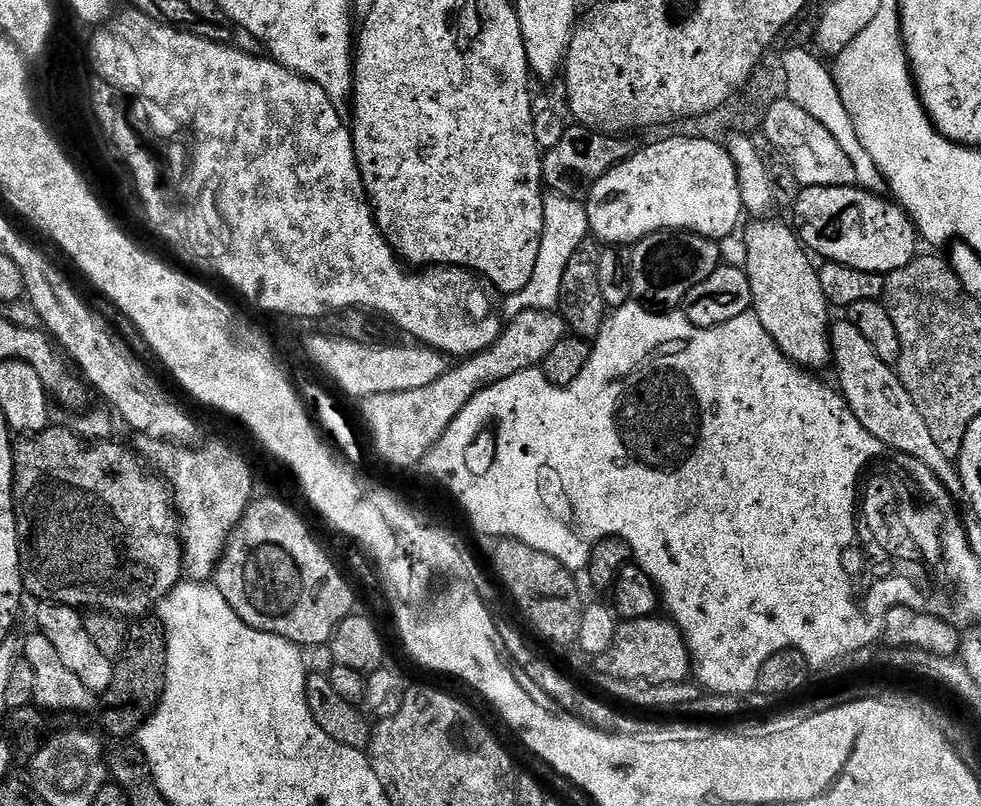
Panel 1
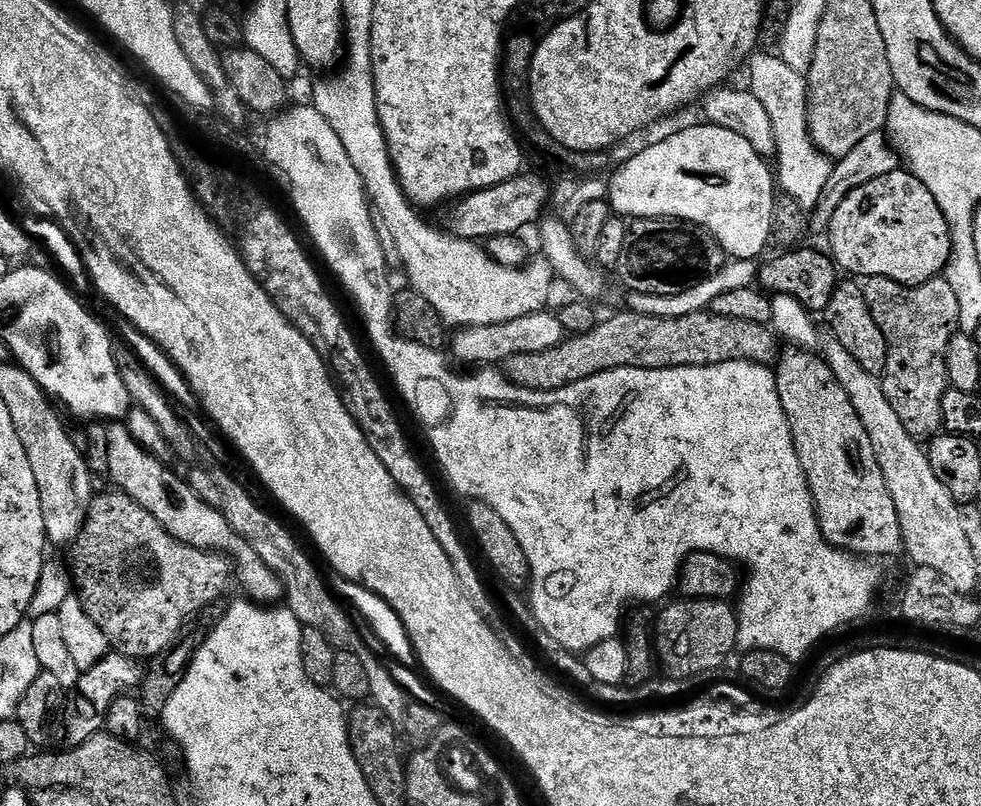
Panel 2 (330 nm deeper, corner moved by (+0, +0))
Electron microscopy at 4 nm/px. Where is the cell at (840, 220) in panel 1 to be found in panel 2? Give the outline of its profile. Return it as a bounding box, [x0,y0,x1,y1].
[826,170,952,284]

